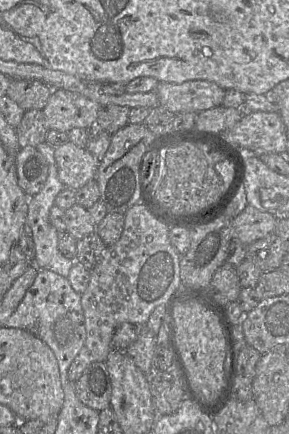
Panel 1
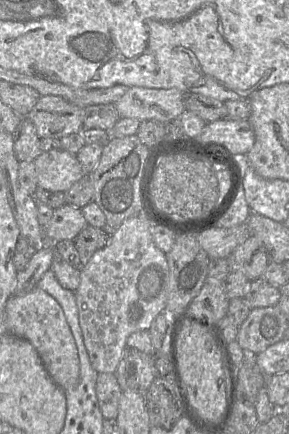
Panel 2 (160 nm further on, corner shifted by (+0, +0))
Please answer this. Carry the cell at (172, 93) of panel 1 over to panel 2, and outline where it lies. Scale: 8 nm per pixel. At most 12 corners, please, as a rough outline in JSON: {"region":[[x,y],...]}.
{"region":[[129,87],[120,118],[168,123],[185,111],[177,88]]}

